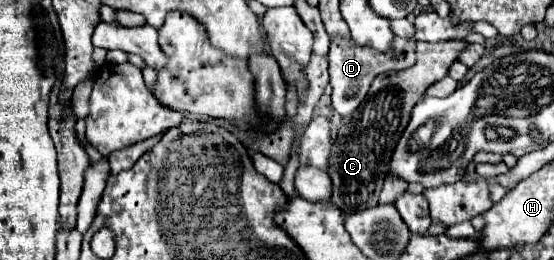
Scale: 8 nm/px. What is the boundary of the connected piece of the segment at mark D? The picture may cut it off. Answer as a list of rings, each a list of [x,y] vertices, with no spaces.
[[[335,38],[329,48],[329,84],[333,86],[333,108],[339,112],[343,118],[351,118],[351,114],[359,108],[361,100],[367,96],[369,86],[373,78],[381,72],[389,70],[403,70],[409,68],[415,62],[415,40],[405,40],[405,38],[395,38],[395,44],[387,52],[377,52],[371,48],[361,48],[355,46],[353,40],[345,38]]]

